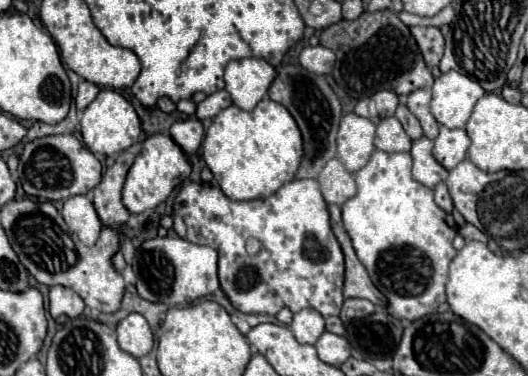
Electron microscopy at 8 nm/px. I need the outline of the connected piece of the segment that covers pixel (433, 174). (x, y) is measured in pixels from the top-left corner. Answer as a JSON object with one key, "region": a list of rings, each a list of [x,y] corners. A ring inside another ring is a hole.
{"region":[[[424,137],[424,141],[414,141],[412,143],[412,159],[414,159],[414,169],[412,175],[418,183],[434,189],[436,183],[442,183],[448,179],[448,171],[434,159],[432,155],[432,141]]]}

